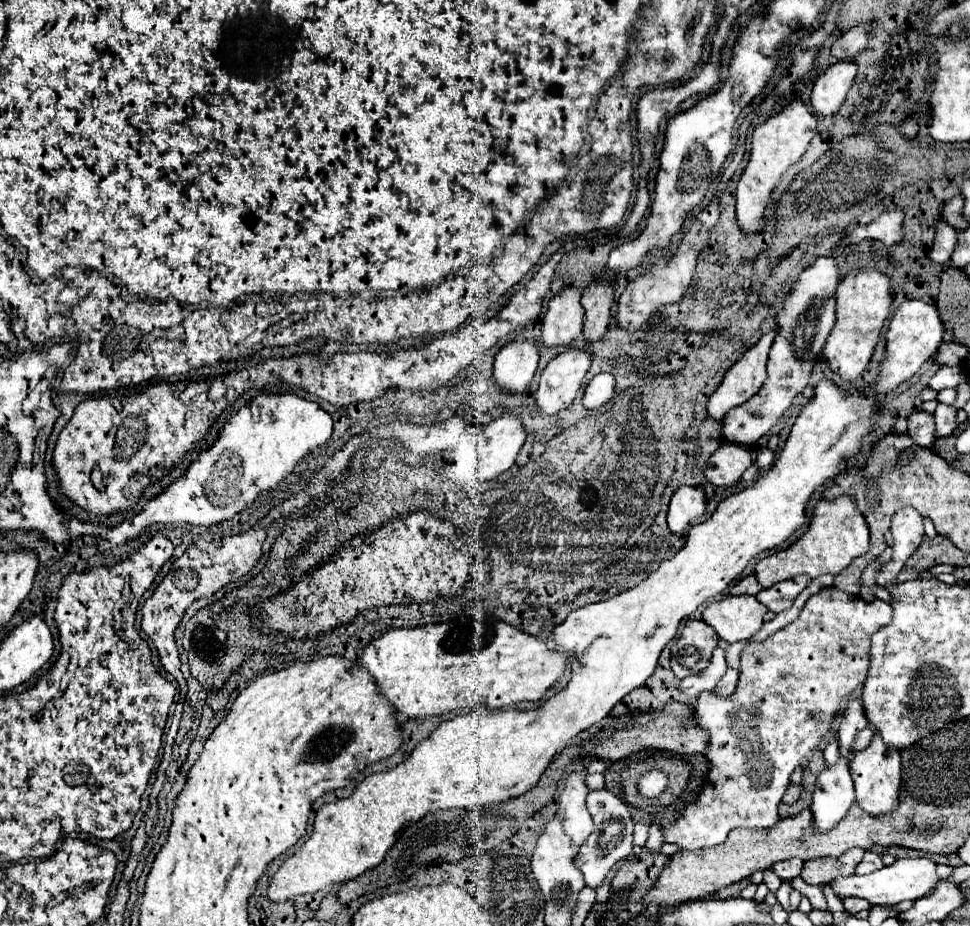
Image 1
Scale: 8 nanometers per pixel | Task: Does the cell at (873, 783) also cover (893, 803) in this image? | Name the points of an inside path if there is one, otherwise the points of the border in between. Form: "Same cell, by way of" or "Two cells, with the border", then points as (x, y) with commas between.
Same cell, by way of (878, 797)

